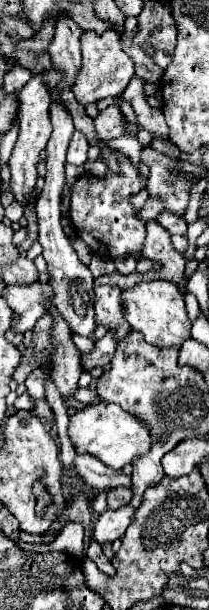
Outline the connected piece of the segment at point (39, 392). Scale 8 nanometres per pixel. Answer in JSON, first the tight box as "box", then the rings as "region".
{"box":[25,367,51,399],"region":[[[37,367],[37,369],[31,371],[31,375],[27,377],[27,381],[25,381],[27,393],[29,393],[33,399],[45,399],[45,381],[47,381],[47,377],[49,377],[49,371],[51,371],[51,369]]]}

